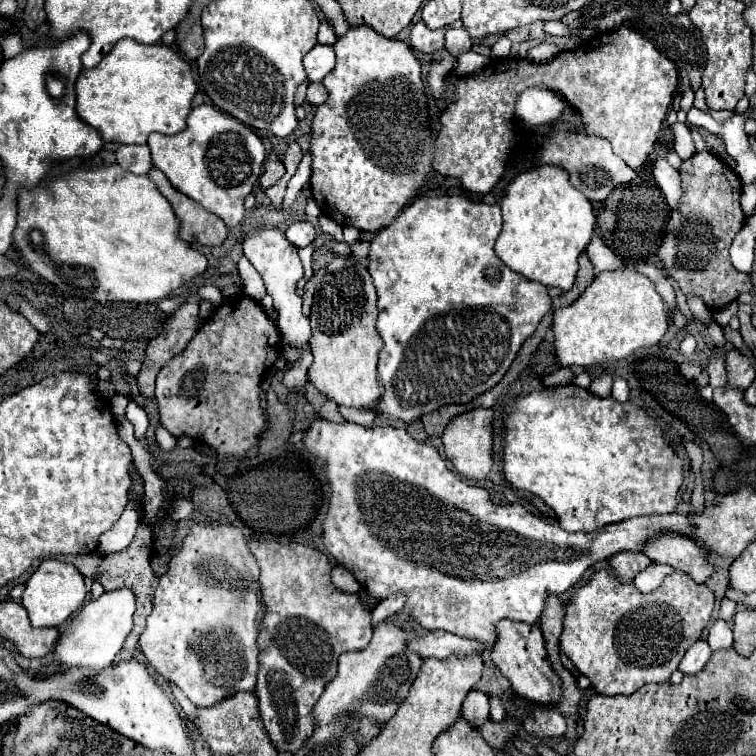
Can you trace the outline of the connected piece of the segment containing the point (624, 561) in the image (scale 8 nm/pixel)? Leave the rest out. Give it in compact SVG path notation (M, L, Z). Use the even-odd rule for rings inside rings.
M621 551L609 559L611 567L625 579L633 579L639 571L643 571L647 565L651 565L649 557L639 551Z

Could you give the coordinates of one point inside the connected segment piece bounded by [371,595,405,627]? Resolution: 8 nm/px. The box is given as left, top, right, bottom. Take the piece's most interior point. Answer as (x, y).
(382, 612)

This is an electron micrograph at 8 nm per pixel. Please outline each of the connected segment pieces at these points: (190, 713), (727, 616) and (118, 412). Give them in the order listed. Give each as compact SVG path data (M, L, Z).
M169 683L169 685L171 685L171 689L173 689L173 695L175 695L175 699L179 701L179 705L181 705L186 716L193 720L196 714L195 705L193 705L193 703L191 703L191 701L189 701L189 699L187 699L187 697L185 697L185 695L183 695L183 693L181 693L181 691L179 691L179 689L173 685L173 683Z
M723 599L721 609L719 609L719 617L725 621L731 621L735 617L735 613L737 613L737 603L731 599Z
M115 395L115 397L111 399L111 411L113 411L113 415L115 415L117 419L125 415L125 407L127 407L127 403L129 403L129 399L127 399L125 395Z

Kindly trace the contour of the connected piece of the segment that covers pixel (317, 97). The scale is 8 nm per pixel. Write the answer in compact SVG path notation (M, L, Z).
M309 83L305 101L307 101L309 105L313 105L313 107L325 103L325 101L327 101L327 91L325 91L325 87L323 87L321 83Z

